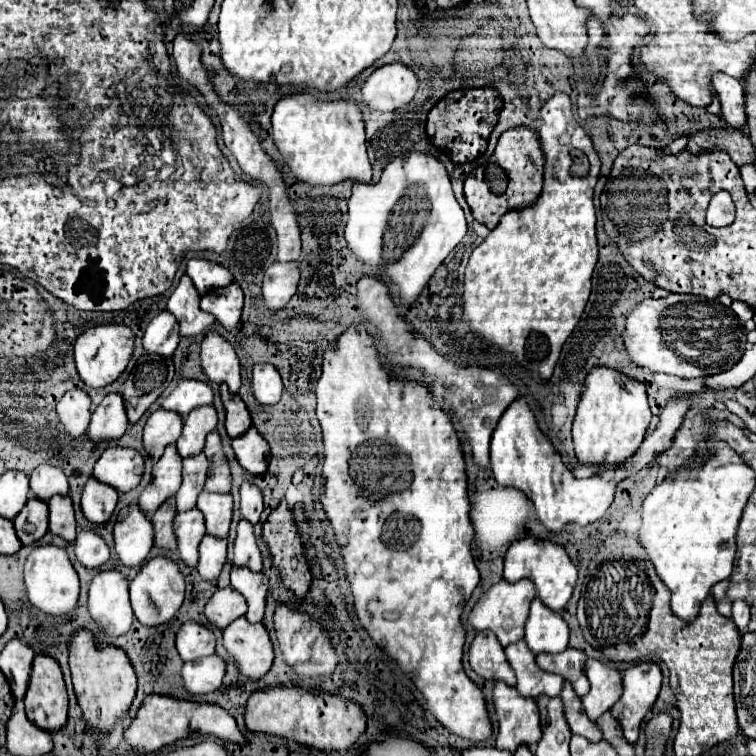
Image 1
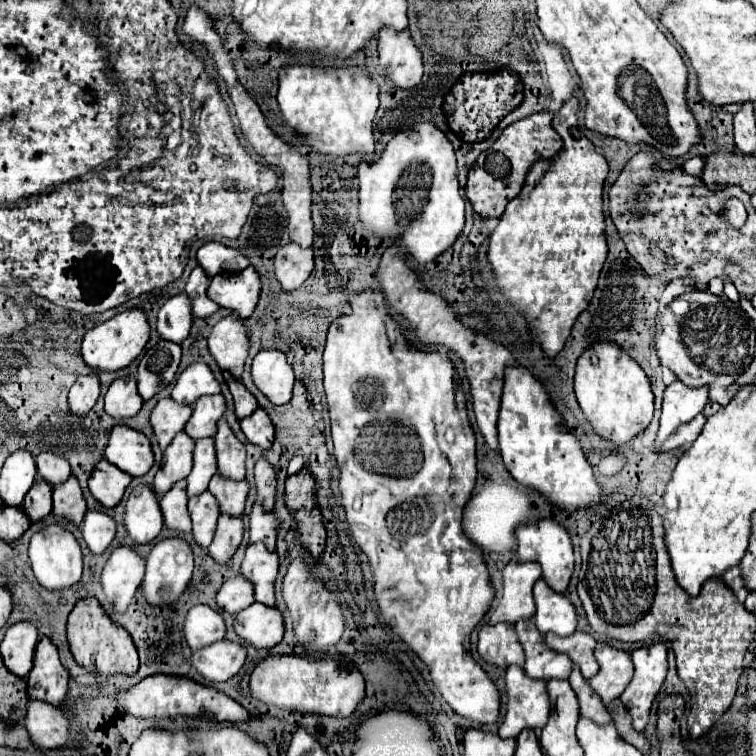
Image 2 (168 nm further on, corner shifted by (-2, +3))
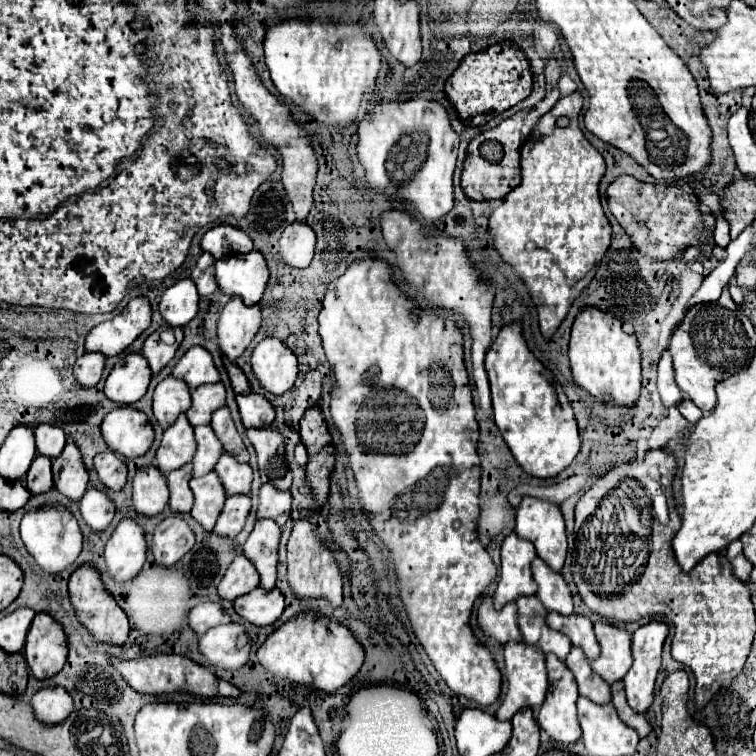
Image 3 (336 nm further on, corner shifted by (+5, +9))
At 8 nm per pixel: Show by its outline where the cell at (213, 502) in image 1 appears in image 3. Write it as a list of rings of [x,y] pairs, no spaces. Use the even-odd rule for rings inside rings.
[[[223,452],[219,462],[215,464],[215,472],[223,480],[227,496],[249,494],[251,482],[253,482],[253,472],[251,472],[249,464],[245,464],[245,462],[241,464],[229,452]]]

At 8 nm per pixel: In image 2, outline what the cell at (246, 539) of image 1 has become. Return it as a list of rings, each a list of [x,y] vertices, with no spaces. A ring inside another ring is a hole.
[[[256,502],[250,512],[250,544],[266,542],[266,550],[274,550],[276,528],[278,528],[278,520],[274,518],[274,514],[264,512],[260,502]]]

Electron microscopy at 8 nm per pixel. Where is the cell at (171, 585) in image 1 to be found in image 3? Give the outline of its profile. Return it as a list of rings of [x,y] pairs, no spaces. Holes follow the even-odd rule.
[[[171,514],[155,528],[153,534],[155,562],[161,566],[173,566],[189,552],[189,548],[193,548],[193,544],[195,532],[191,530],[191,526],[181,516]]]

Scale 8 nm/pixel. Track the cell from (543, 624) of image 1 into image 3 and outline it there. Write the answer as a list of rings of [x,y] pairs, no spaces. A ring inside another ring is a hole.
[[[537,558],[533,560],[531,570],[533,570],[533,578],[537,580],[537,586],[539,586],[537,596],[543,602],[543,606],[547,610],[561,612],[563,616],[573,614],[571,590],[563,580],[561,572],[553,572],[551,568],[545,568],[545,564],[541,564],[541,560]]]

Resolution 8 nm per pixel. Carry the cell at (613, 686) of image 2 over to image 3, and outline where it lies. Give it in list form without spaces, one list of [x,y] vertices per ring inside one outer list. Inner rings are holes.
[[[599,620],[595,622],[595,636],[601,644],[601,656],[591,662],[591,668],[605,682],[613,684],[631,668],[631,632]]]

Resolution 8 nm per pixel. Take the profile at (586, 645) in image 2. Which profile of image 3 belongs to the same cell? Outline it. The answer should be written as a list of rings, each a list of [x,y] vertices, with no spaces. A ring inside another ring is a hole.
[[[549,612],[547,624],[549,624],[549,628],[567,634],[571,638],[573,646],[581,646],[589,660],[595,660],[599,656],[601,648],[593,634],[593,622],[587,616],[579,616],[579,614],[561,616],[559,612]]]

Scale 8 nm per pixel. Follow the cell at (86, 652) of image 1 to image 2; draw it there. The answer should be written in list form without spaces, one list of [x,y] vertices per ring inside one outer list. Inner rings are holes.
[[[96,598],[80,600],[68,616],[68,644],[74,660],[88,672],[100,672],[106,676],[126,674],[132,676],[138,670],[138,654],[130,634],[114,624],[102,610]]]

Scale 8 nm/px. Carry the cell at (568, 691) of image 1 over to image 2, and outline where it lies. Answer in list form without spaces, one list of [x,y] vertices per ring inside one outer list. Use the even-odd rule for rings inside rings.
[[[578,666],[572,668],[572,674],[568,678],[572,690],[576,692],[576,698],[578,698],[578,704],[580,704],[580,716],[582,718],[588,718],[600,726],[608,724],[610,722],[610,714],[606,710],[606,706],[600,702],[600,698],[592,692],[592,688],[588,686],[588,682],[582,678]]]

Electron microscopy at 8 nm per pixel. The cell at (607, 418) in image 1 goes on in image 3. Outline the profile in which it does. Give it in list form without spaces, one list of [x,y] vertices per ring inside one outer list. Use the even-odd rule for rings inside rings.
[[[583,308],[571,328],[569,342],[571,372],[583,390],[597,400],[611,400],[619,406],[631,406],[641,392],[641,350],[635,334],[623,332],[623,320],[609,316],[599,308]]]

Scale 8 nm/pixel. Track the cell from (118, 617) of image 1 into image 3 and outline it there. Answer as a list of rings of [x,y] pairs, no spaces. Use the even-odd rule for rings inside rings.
[[[121,520],[105,546],[109,574],[119,582],[127,582],[143,568],[145,558],[145,530],[135,520]]]

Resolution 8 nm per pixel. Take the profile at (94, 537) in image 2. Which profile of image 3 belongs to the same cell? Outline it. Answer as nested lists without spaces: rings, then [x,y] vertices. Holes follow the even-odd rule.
[[[87,488],[87,492],[79,500],[79,504],[81,504],[83,520],[93,530],[105,530],[111,524],[113,514],[115,514],[115,504],[103,490]]]

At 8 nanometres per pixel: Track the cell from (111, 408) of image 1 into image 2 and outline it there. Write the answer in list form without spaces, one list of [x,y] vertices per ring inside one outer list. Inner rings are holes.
[[[134,376],[114,380],[112,386],[108,388],[104,400],[106,400],[104,412],[112,418],[118,418],[118,420],[136,416],[144,404],[138,390],[136,390],[136,378]]]

